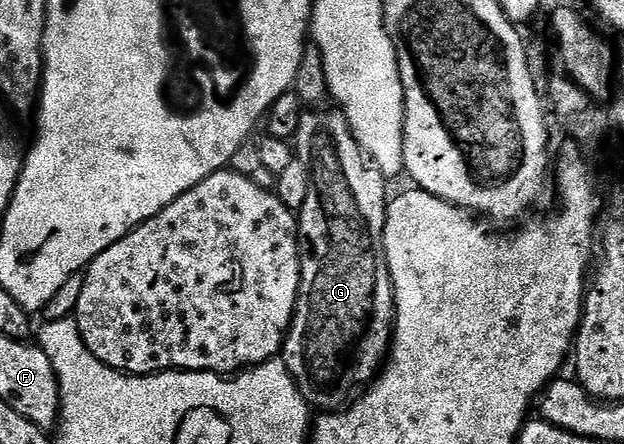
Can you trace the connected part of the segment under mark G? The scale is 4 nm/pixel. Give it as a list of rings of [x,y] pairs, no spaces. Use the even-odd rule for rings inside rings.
[[[316,110],[316,112],[309,115],[307,118],[301,120],[300,125],[298,126],[298,130],[296,131],[296,135],[294,137],[294,152],[299,159],[303,160],[305,164],[308,165],[308,173],[310,174],[310,178],[312,179],[312,185],[310,186],[310,194],[306,196],[306,202],[303,206],[300,207],[300,211],[298,213],[298,235],[300,238],[300,285],[298,286],[298,300],[296,302],[296,309],[294,310],[294,318],[292,319],[292,325],[290,326],[290,330],[286,334],[286,338],[284,339],[284,346],[282,349],[282,359],[284,365],[288,367],[288,372],[291,374],[293,380],[295,380],[296,385],[298,386],[298,390],[304,396],[304,400],[307,404],[309,404],[313,409],[316,410],[339,410],[345,405],[349,403],[359,393],[361,390],[368,387],[369,384],[372,383],[373,380],[376,379],[380,374],[380,369],[384,367],[386,363],[386,357],[390,351],[390,345],[392,343],[392,338],[394,335],[394,317],[396,315],[396,299],[392,297],[392,275],[388,272],[388,263],[386,262],[386,258],[384,257],[384,222],[386,220],[386,214],[388,213],[388,206],[390,203],[390,191],[388,192],[388,184],[389,181],[383,176],[381,172],[376,169],[375,164],[372,163],[371,160],[368,159],[367,156],[364,155],[362,149],[360,149],[360,143],[354,138],[354,134],[350,130],[350,126],[348,125],[348,119],[344,117],[343,112],[339,110],[333,110],[333,112],[320,112],[324,110]]]

